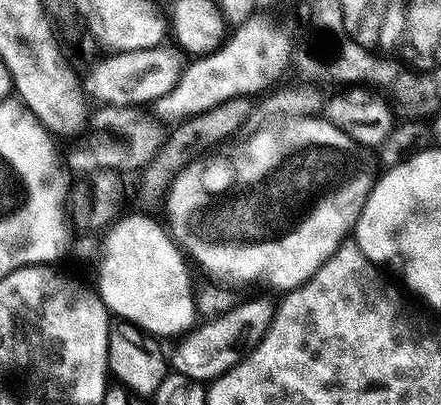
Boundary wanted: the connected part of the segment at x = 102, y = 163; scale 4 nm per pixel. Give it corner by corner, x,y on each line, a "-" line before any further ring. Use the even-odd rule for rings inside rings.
97,107
87,121
81,146
69,153
69,165
77,175
88,175
98,171
112,171
118,175
136,174
159,151
163,131
156,124
143,121
142,110
137,107

